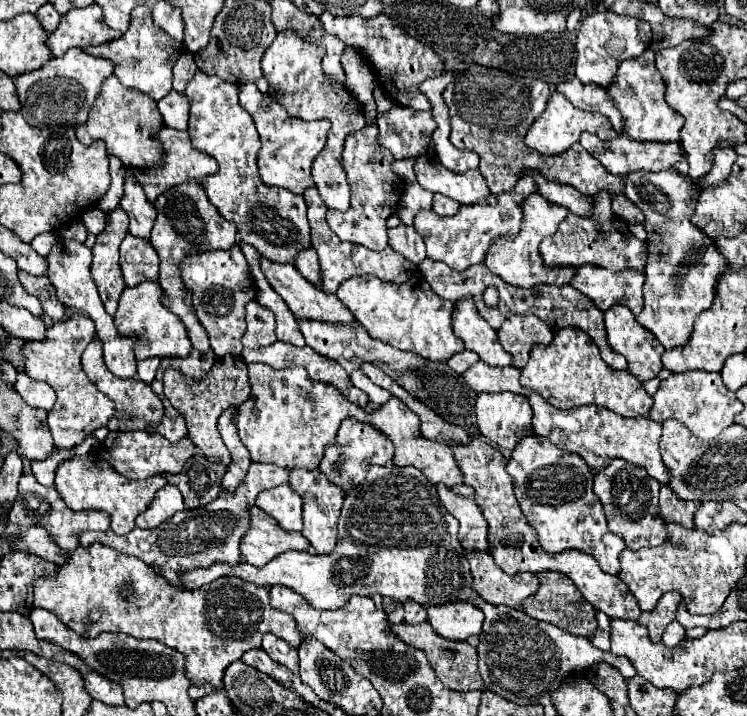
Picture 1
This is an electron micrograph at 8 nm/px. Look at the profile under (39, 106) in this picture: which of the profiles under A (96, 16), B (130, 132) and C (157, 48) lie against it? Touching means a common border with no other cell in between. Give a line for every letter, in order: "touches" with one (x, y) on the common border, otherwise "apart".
A: touches (67, 50)
B: touches (94, 100)
C: touches (100, 57)

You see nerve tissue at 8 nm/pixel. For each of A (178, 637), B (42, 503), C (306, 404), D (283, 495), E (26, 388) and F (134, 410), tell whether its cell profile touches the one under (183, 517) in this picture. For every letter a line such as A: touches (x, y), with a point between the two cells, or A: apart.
A: touches (139, 559)
B: touches (89, 530)
C: touches (270, 464)
D: touches (266, 489)
E: apart
F: apart

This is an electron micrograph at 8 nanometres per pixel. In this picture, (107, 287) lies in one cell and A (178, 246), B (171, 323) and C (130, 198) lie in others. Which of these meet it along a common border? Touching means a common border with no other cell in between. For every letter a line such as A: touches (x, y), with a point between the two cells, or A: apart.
A: apart
B: touches (118, 301)
C: touches (127, 217)

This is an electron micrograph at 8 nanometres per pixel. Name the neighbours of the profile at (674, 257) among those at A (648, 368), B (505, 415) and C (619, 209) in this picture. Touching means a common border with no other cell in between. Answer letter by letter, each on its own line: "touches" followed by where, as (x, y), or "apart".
A: touches (650, 333)
B: apart
C: touches (635, 206)

